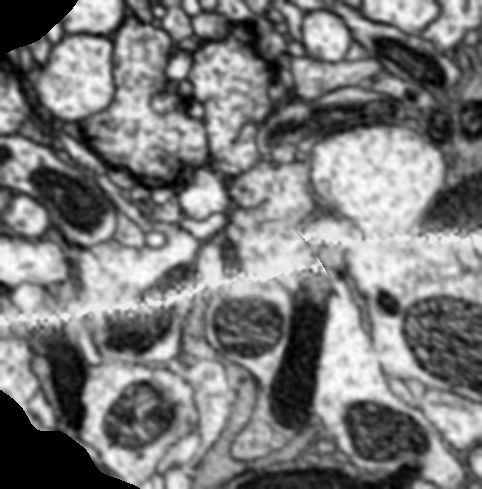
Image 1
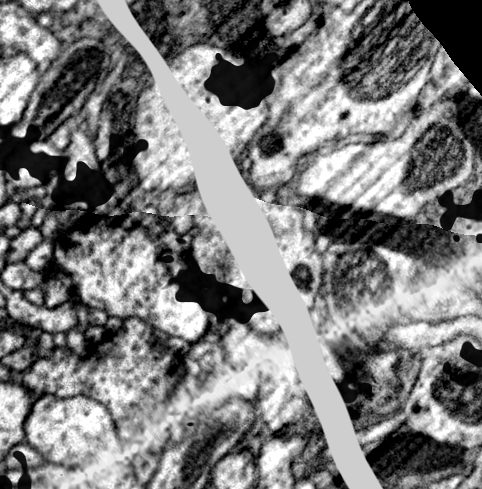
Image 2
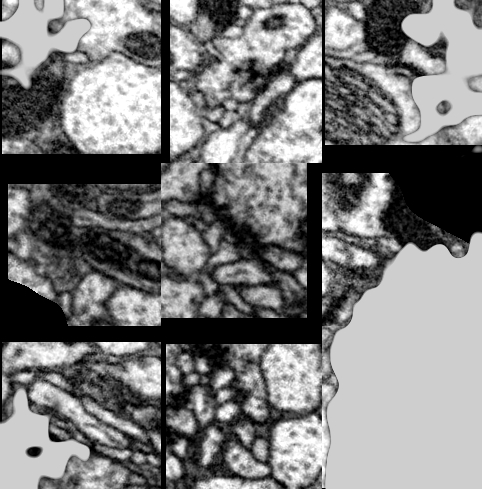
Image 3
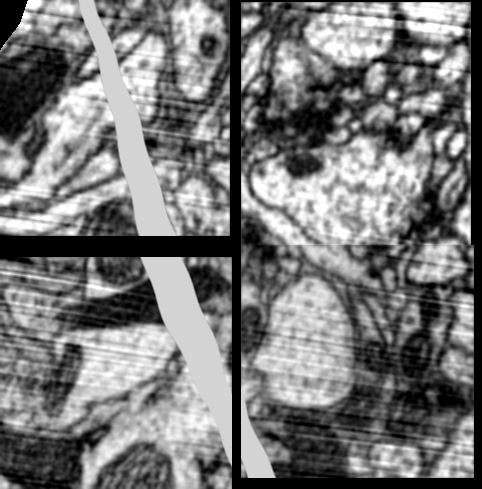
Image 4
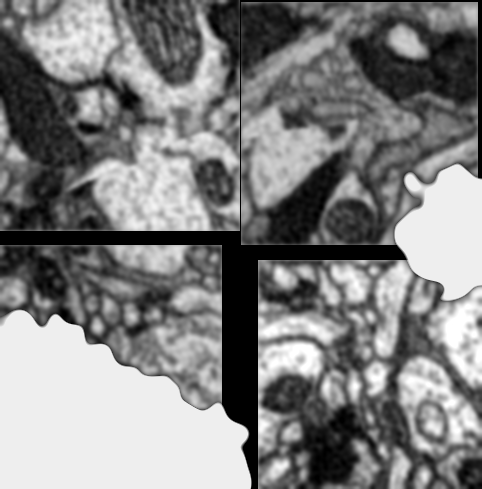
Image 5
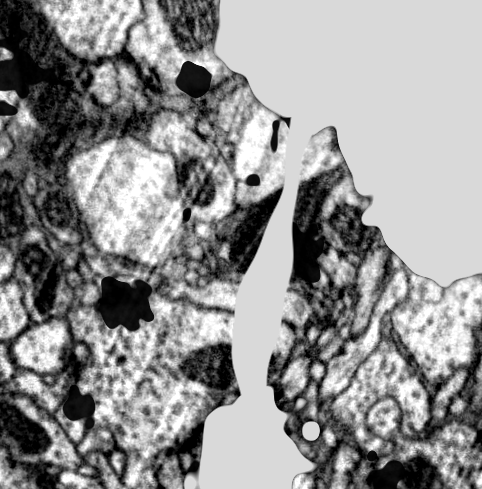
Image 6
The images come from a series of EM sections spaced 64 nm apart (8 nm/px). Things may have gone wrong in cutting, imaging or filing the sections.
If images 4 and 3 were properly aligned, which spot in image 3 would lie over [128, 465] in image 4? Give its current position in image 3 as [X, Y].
[376, 107]

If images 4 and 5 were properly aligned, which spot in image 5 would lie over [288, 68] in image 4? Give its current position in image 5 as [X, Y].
[362, 458]

